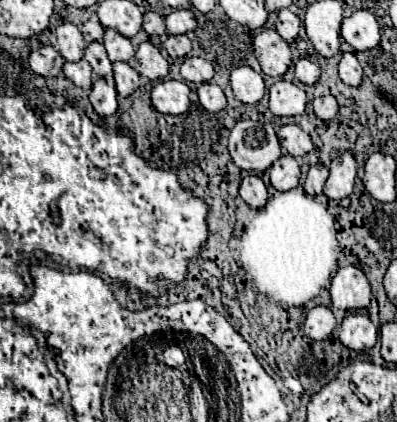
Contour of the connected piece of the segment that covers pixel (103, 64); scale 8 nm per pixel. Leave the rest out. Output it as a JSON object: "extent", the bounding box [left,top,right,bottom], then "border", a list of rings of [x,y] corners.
{"extent":[84,44,112,82],"border":[[[88,44],[86,52],[84,52],[84,60],[88,60],[88,64],[92,66],[92,72],[108,82],[112,82],[112,62],[106,56],[106,48],[104,44]]]}

